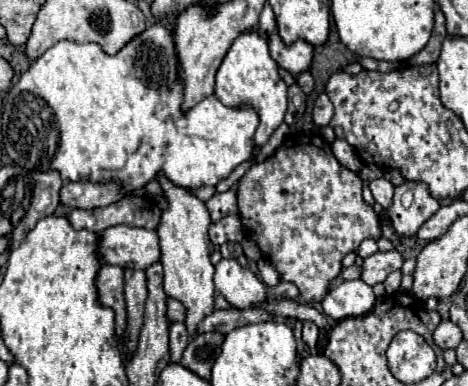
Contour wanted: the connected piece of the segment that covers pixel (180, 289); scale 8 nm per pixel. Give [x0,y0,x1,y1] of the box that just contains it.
[156,174,214,336]

